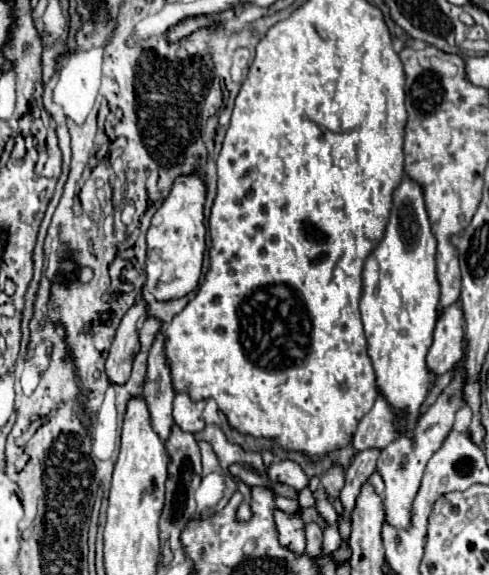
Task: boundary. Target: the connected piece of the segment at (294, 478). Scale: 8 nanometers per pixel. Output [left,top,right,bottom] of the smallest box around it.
[267,460,309,490]

